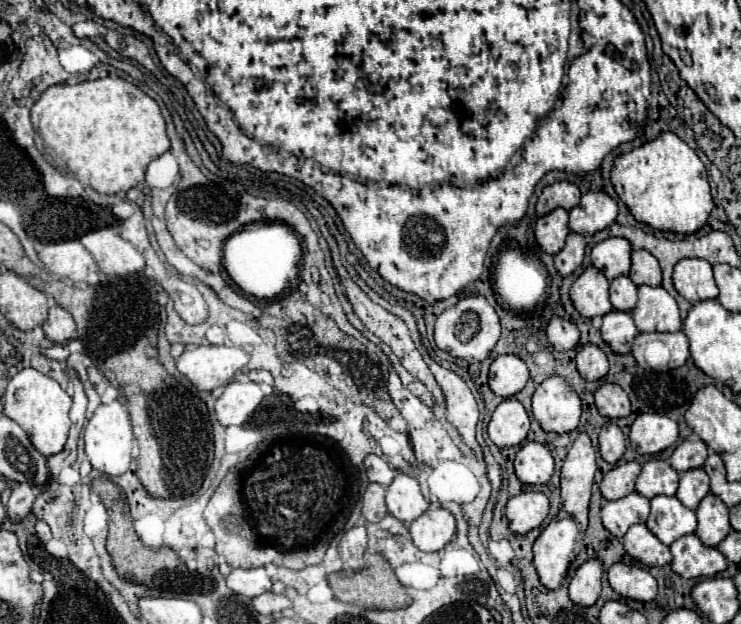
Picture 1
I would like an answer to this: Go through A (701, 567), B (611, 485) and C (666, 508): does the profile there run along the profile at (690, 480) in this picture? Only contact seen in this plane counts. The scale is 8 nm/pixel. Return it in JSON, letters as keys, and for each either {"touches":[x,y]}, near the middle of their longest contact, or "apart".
{"A":"apart","B":"apart","C":{"touches":[683,504]}}

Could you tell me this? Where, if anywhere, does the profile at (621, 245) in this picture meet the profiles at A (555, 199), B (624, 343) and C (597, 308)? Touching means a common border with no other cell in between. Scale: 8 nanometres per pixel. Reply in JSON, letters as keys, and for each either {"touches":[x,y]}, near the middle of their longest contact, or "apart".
{"A":"apart","B":"apart","C":{"touches":[601,271]}}

